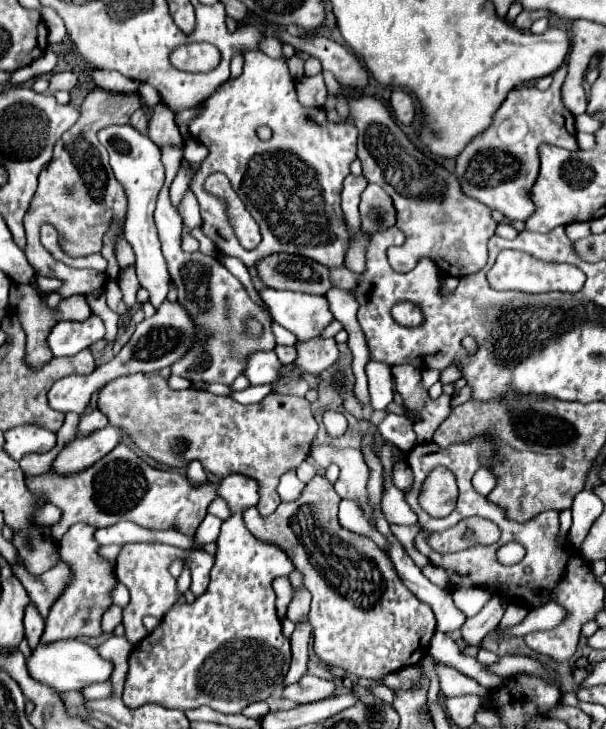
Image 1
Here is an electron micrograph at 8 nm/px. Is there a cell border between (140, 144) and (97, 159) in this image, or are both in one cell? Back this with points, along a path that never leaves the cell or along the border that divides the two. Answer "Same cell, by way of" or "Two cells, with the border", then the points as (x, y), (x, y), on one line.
Two cells, with the border (122, 228), (127, 214), (125, 189), (120, 186), (118, 179), (115, 177), (109, 165), (107, 150), (101, 145), (96, 132), (112, 124), (129, 124)

